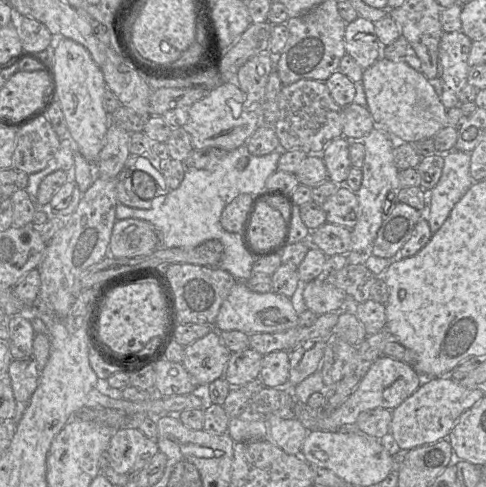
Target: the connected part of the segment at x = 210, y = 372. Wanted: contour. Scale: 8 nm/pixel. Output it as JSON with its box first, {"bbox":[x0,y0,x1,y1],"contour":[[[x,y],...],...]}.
{"bbox":[181,330,232,387],"contour":[[[213,330],[185,347],[181,363],[198,387],[206,387],[224,376],[232,353],[221,340],[220,332],[223,331]]]}

